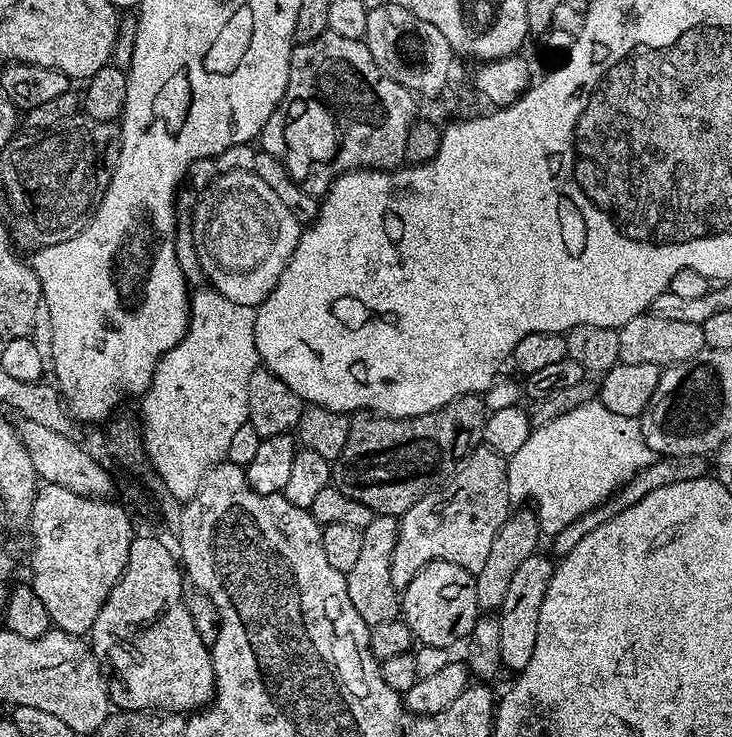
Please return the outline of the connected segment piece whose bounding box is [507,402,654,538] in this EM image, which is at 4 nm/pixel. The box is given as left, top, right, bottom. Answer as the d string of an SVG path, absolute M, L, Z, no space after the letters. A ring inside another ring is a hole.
M589 402L570 410L570 414L562 414L562 418L554 418L554 422L533 427L526 443L513 456L507 457L508 494L513 501L529 496L536 503L532 504L541 533L551 538L582 514L598 507L606 497L630 482L634 474L651 464L653 459L654 454L646 446L644 435L640 432L639 419L614 414L614 410L606 410L599 402Z

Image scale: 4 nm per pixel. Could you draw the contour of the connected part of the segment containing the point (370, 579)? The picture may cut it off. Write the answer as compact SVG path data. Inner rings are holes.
M374 515L373 521L362 529L362 550L354 567L346 575L350 602L368 625L386 623L401 615L398 589L390 582L390 558L394 554L394 542L398 520L395 516Z

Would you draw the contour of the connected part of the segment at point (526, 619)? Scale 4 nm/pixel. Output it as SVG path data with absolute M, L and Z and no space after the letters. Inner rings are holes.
M535 554L526 558L514 573L510 586L506 589L505 600L499 606L498 619L502 626L500 645L502 645L502 665L512 674L519 674L534 655L534 642L538 642L538 614L542 614L542 602L550 586L554 564L547 555Z

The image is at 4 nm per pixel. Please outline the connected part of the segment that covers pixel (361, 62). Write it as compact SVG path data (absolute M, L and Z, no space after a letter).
M327 31L323 32L315 42L296 44L293 47L290 54L290 74L288 75L286 94L282 98L278 111L270 118L268 128L272 130L275 128L284 128L284 152L282 151L284 167L287 168L290 178L294 178L294 182L298 187L306 190L311 196L320 198L323 197L324 193L328 191L329 186L343 172L355 172L357 170L395 170L401 167L405 163L406 138L410 134L410 126L418 118L416 103L418 103L418 100L413 93L402 87L398 82L391 80L380 69L378 62L374 62L374 54L370 54L370 50L365 46L363 40L342 38L342 34L334 34Z

